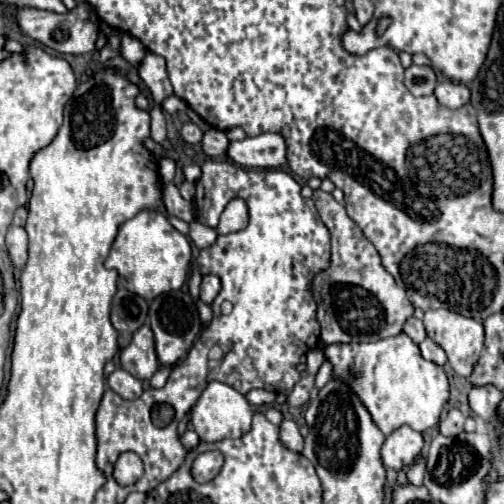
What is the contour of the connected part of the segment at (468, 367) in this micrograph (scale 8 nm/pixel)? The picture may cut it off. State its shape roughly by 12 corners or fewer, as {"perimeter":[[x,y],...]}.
{"perimeter":[[430,309],[428,337],[456,375],[470,377],[484,347],[482,323]]}

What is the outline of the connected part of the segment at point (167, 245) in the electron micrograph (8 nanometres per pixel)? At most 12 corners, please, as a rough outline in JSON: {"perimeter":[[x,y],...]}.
{"perimeter":[[158,209],[128,219],[104,265],[148,301],[180,289],[190,241]]}

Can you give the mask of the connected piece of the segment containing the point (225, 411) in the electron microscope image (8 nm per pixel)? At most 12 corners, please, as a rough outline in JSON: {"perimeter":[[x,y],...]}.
{"perimeter":[[210,381],[190,421],[202,441],[248,433],[242,393]]}

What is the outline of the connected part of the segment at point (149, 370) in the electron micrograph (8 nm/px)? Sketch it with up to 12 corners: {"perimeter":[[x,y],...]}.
{"perimeter":[[142,325],[120,351],[136,379],[156,373],[154,335]]}

